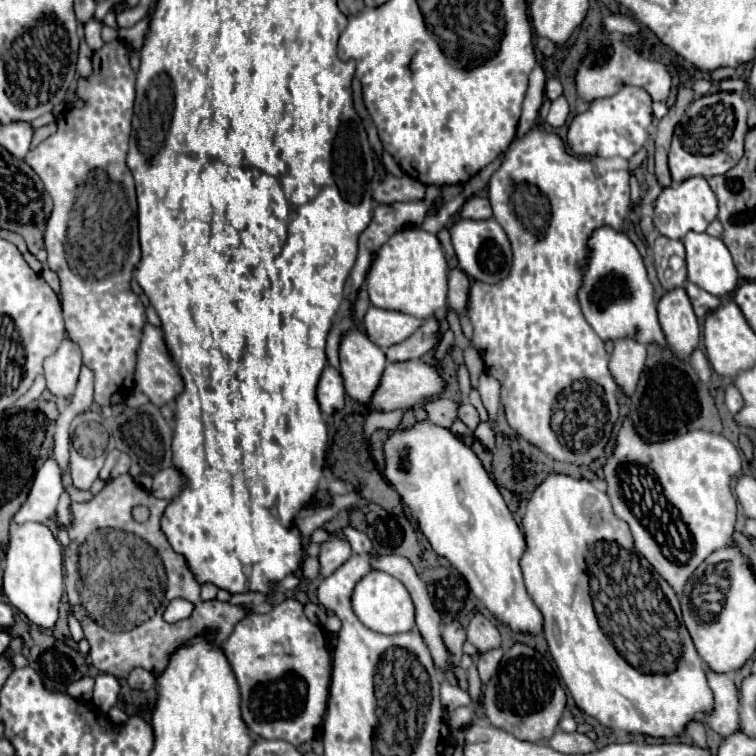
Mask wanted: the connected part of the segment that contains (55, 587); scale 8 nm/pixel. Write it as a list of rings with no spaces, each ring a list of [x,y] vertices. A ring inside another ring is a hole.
[[[12,523],[10,545],[4,569],[4,593],[16,609],[20,609],[34,625],[52,629],[59,617],[64,595],[63,548],[50,527],[44,523]]]

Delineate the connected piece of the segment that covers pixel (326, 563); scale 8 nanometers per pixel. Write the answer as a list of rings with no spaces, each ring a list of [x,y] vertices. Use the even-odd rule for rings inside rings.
[[[336,537],[336,539],[330,539],[330,541],[322,543],[322,549],[320,549],[320,565],[322,565],[320,577],[328,577],[328,573],[336,571],[350,555],[352,555],[350,543],[346,539]]]

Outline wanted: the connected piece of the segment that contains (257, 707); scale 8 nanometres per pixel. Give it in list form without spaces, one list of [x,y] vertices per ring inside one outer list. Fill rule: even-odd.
[[[286,599],[270,613],[246,615],[240,623],[236,623],[232,635],[224,641],[222,651],[240,685],[242,721],[254,735],[264,739],[284,739],[296,747],[306,741],[312,741],[326,713],[332,655],[326,649],[324,629],[318,623],[310,625],[310,619],[304,613],[304,605],[296,599]]]

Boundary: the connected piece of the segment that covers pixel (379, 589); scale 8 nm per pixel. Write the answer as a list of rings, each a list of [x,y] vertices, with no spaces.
[[[372,569],[368,575],[364,575],[352,593],[352,609],[356,617],[372,631],[382,635],[394,635],[394,633],[406,633],[414,627],[414,605],[406,591],[406,587],[394,579],[392,575],[384,571]]]

